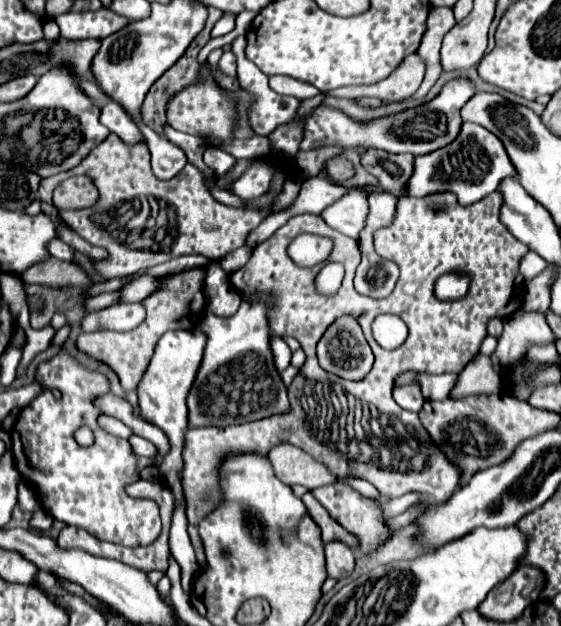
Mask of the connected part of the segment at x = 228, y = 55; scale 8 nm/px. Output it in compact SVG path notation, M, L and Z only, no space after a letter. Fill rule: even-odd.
M224 52L220 62L218 62L218 70L222 74L228 74L228 76L236 76L236 56L232 52Z

